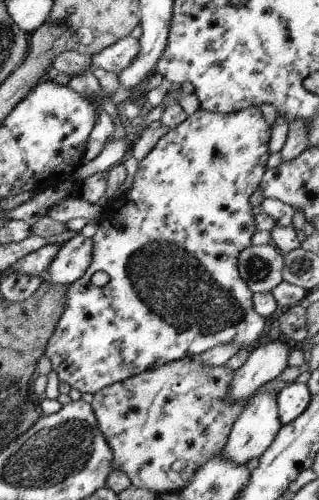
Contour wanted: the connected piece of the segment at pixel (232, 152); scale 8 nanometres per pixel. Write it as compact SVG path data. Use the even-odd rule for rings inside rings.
M249 106L228 114L194 111L177 127L165 129L166 134L158 140L154 148L138 162L138 170L132 177L132 187L117 199L106 203L102 213L97 215L98 230L91 238L92 259L84 274L66 287L65 305L56 323L52 336L48 339L43 356L51 364L58 380L82 393L96 394L107 386L125 381L139 375L141 372L161 367L162 365L196 357L208 349L225 344L235 344L238 348L251 350L259 343L263 330L267 329L267 321L254 312L251 303L251 292L238 276L237 258L240 251L250 246L251 237L256 232L252 207L248 202L252 193L259 189L259 184L265 173L265 164L269 157L267 144L271 128L262 118L258 106ZM96 271L108 275L108 283L96 287L90 283L90 277Z

